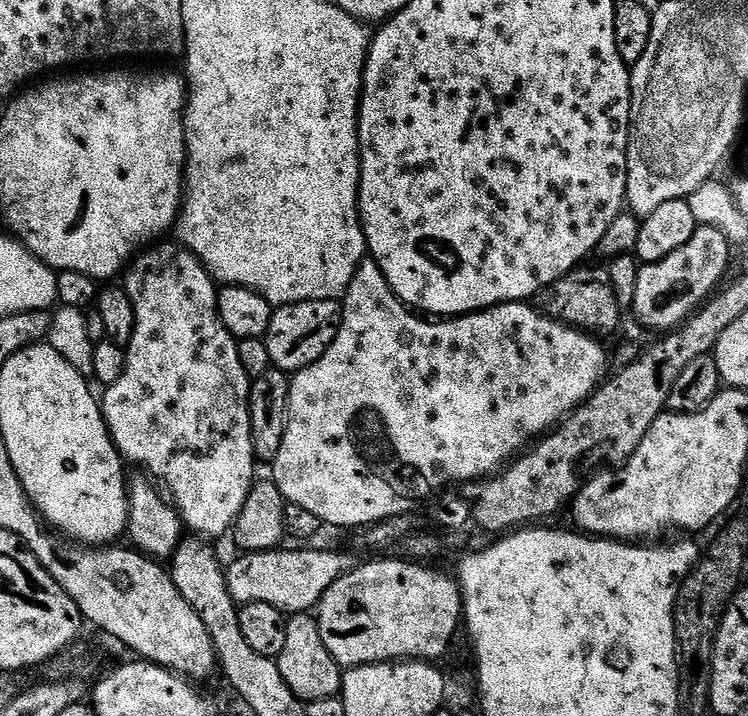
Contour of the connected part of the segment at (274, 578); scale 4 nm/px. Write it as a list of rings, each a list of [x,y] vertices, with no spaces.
[[[288,547],[270,552],[246,552],[237,555],[232,565],[227,565],[228,593],[237,605],[266,602],[285,614],[308,614],[319,605],[326,590],[354,567],[350,557],[340,557],[336,552],[299,552]]]

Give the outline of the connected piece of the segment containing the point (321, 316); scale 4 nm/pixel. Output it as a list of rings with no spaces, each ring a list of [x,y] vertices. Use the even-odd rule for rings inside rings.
[[[340,300],[306,301],[277,307],[272,314],[268,335],[263,337],[273,365],[282,372],[295,374],[318,362],[334,342],[343,316]]]

